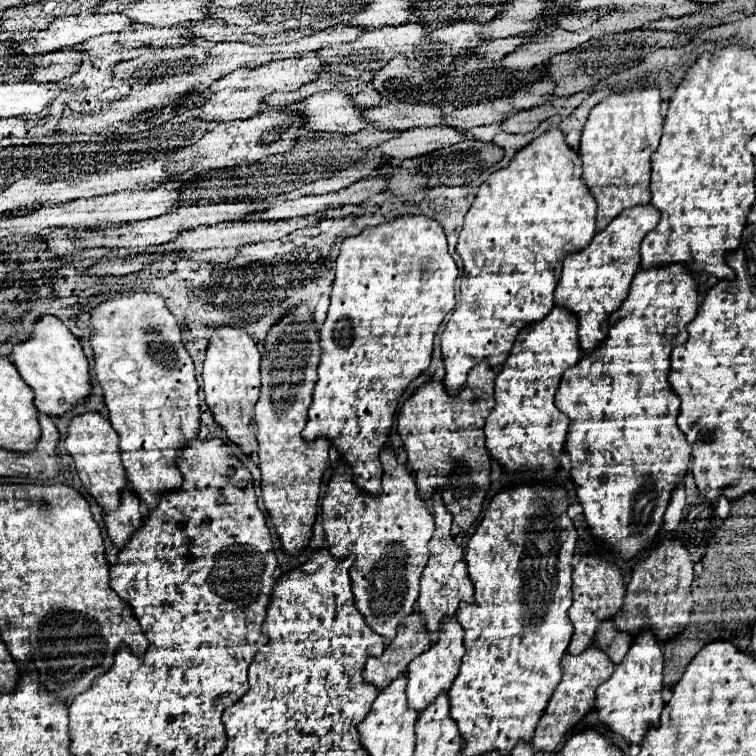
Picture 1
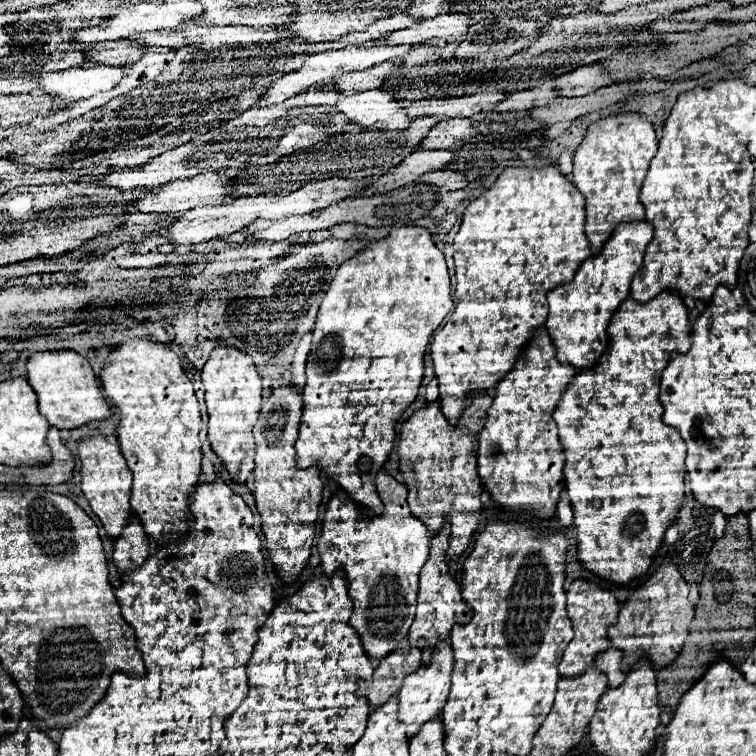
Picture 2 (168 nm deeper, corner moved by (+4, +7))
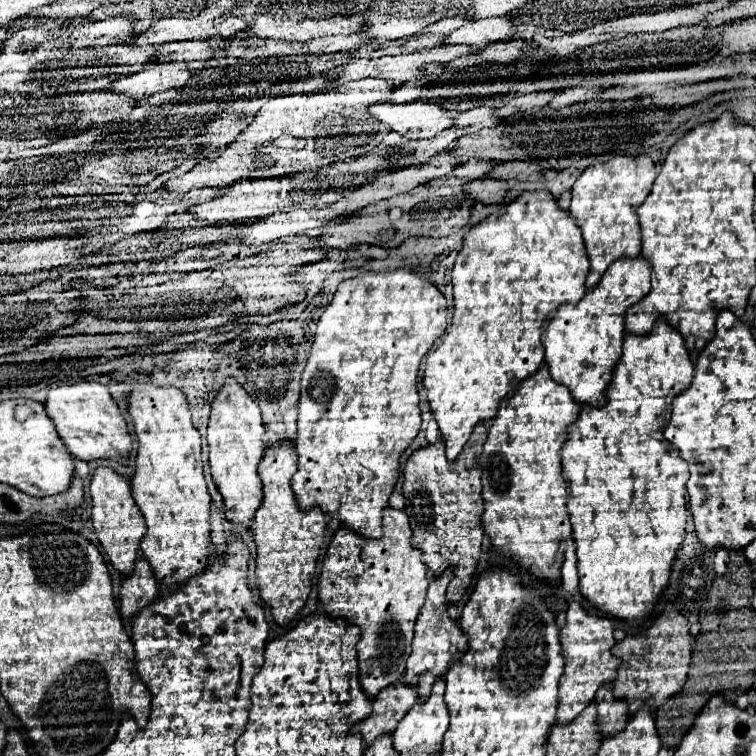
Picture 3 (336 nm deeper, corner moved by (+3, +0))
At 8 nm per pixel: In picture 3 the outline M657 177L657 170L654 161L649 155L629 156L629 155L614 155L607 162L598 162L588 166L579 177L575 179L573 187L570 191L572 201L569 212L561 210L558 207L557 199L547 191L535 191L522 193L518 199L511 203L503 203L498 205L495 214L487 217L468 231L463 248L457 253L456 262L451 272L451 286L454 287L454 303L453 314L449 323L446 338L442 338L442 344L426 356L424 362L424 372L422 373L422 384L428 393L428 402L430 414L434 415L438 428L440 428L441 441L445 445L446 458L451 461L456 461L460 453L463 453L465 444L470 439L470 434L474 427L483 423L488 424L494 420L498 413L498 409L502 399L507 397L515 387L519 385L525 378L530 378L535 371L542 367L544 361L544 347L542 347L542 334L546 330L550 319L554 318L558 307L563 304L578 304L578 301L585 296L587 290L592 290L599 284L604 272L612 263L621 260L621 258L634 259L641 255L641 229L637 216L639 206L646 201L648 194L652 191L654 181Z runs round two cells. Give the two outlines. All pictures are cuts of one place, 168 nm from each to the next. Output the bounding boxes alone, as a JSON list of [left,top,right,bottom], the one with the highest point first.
[[569,155,657,290],[421,191,590,461]]

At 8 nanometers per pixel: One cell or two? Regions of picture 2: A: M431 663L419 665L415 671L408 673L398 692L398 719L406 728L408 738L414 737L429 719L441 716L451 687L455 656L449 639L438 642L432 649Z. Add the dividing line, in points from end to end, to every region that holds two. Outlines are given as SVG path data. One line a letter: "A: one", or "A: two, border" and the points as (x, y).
A: one

